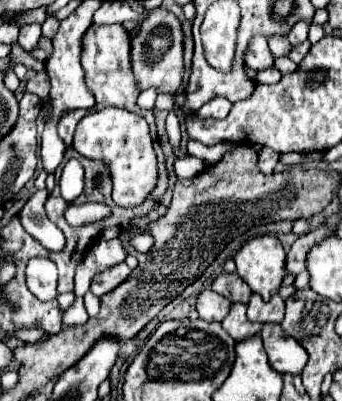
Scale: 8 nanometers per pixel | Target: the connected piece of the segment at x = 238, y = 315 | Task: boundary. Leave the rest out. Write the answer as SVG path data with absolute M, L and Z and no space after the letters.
M233 303L231 305L231 311L227 313L227 317L221 321L223 329L235 339L235 341L241 341L241 339L247 339L255 333L261 331L261 325L259 323L251 323L245 315L245 305L243 303Z

